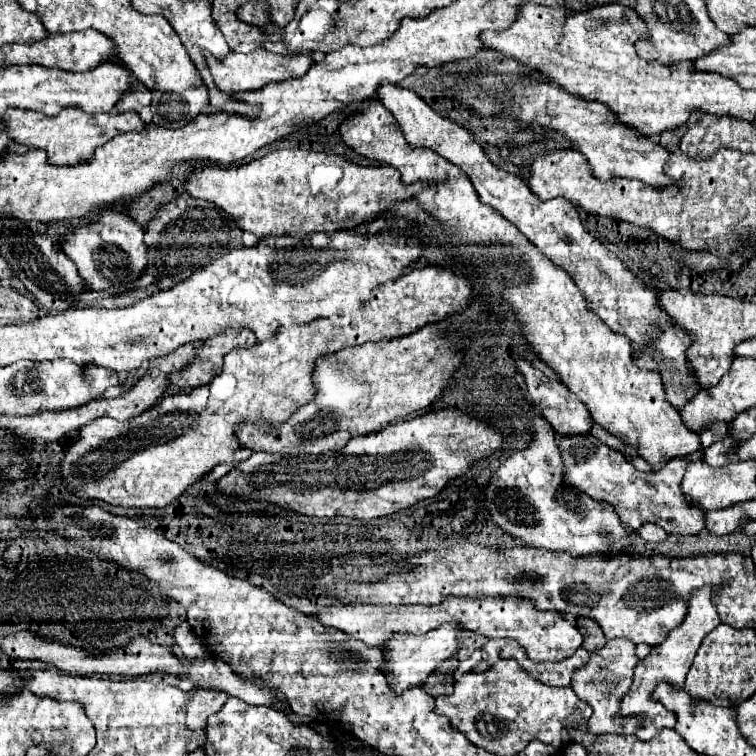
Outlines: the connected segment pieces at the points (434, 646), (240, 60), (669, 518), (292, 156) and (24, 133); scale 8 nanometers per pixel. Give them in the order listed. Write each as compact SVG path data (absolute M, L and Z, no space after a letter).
M442 625L440 629L434 629L426 635L392 635L392 639L382 649L386 657L386 675L388 675L390 687L396 693L402 693L406 689L422 685L426 677L456 651L458 637L462 633L464 629L460 629L458 625Z
M260 47L252 53L228 53L224 59L214 59L210 57L210 53L202 53L206 57L206 65L212 69L212 77L214 77L214 83L220 91L224 93L238 93L238 91L254 91L254 89L262 89L262 85L268 85L272 81L284 81L284 79L290 79L290 77L300 77L304 75L310 65L312 65L312 57L310 55L290 55L290 57L284 57L284 55L276 55L276 53L270 53L268 49Z
M558 435L556 443L562 453L562 463L566 469L566 483L590 495L592 499L606 501L614 507L618 517L630 529L638 529L644 523L654 523L662 527L666 533L674 535L698 535L704 529L704 513L702 509L694 509L686 497L682 497L682 477L688 461L676 457L666 463L662 471L638 471L632 463L624 459L620 451L610 449L594 435Z
M280 149L272 151L260 159L238 167L202 167L194 169L184 183L186 191L196 199L214 201L226 213L234 217L240 229L250 231L258 237L268 235L292 235L292 237L308 237L310 233L334 233L340 229L352 229L360 223L372 221L378 213L394 207L400 201L408 201L414 193L422 191L422 185L406 185L400 179L400 173L388 165L380 167L360 167L346 161L340 155L316 153L304 149Z
M78 107L64 109L58 117L46 117L36 111L24 109L8 109L2 115L6 125L6 133L12 141L36 149L44 149L52 165L76 165L88 161L94 155L96 147L106 145L112 137L126 131L142 131L144 121L136 113L86 113Z

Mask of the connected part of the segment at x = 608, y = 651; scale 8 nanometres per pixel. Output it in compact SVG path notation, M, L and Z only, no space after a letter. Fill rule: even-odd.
M610 639L604 649L592 653L586 667L574 673L572 689L574 693L586 701L590 707L594 707L594 713L588 721L590 733L634 733L640 727L638 717L620 717L620 701L626 695L626 691L632 685L632 671L638 663L638 657L634 655L634 643L628 639Z

